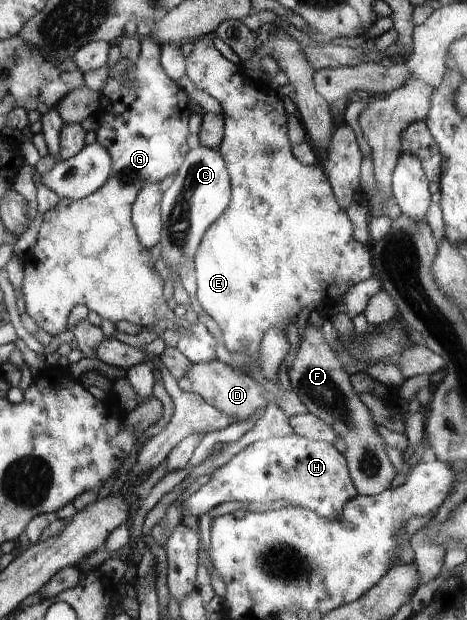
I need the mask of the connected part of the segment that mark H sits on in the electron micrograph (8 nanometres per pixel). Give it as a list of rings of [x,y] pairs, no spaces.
[[[297,434],[287,437],[272,437],[267,441],[256,441],[240,451],[223,467],[215,469],[208,483],[201,486],[193,493],[189,500],[183,502],[182,515],[185,513],[193,514],[196,517],[208,513],[218,504],[224,502],[247,502],[251,504],[274,502],[277,506],[282,504],[312,510],[328,521],[340,520],[349,501],[357,495],[357,490],[351,481],[347,459],[340,453],[332,443],[319,440],[309,440]]]

